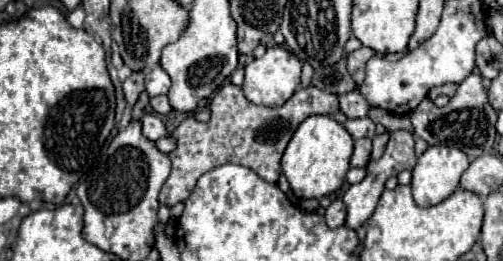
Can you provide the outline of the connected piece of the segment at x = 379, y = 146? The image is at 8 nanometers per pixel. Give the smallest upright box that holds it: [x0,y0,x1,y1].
[371,133,389,161]

